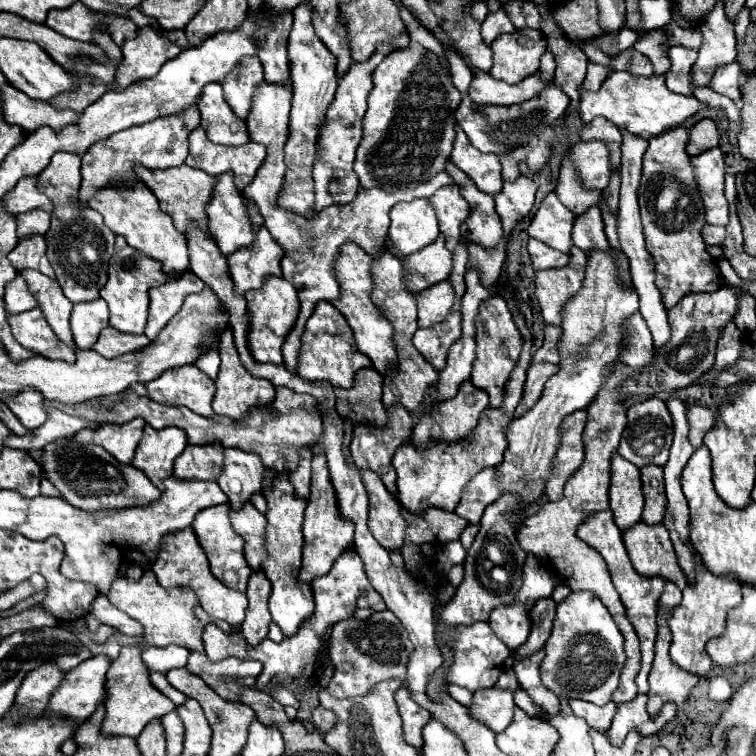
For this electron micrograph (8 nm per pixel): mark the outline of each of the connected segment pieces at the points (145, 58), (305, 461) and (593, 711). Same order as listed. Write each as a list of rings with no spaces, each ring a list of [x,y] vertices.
[[[140,27],[136,37],[126,39],[122,45],[122,61],[116,67],[116,81],[120,87],[128,87],[130,83],[152,79],[152,75],[180,51],[182,47],[164,37],[158,27]]]
[[[302,451],[298,471],[290,473],[290,483],[294,485],[298,497],[304,499],[308,497],[308,487],[310,487],[310,459],[312,459],[312,451]]]
[[[570,699],[570,709],[574,715],[586,719],[586,723],[590,727],[594,727],[596,731],[608,731],[614,713],[616,713],[616,705],[608,703],[608,705],[594,705],[594,703],[586,703],[586,701],[578,701],[578,699]]]

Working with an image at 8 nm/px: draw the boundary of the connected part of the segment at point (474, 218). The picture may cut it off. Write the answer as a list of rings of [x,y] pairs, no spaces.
[[[450,161],[446,163],[446,171],[454,177],[460,187],[460,193],[472,207],[472,215],[462,225],[462,239],[482,245],[484,249],[494,249],[504,239],[504,229],[494,209],[492,195],[478,191],[478,187]]]

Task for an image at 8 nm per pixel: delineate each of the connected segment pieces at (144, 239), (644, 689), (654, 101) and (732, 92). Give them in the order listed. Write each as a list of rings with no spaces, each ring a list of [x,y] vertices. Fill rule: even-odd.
[[[138,181],[130,191],[116,191],[114,187],[106,187],[104,191],[94,195],[90,207],[104,217],[104,223],[108,225],[108,229],[112,229],[112,233],[122,235],[130,247],[162,263],[162,271],[166,275],[190,271],[186,235],[176,231],[172,217],[160,209],[156,195],[152,195],[152,191],[142,181]]]
[[[610,509],[606,511],[600,511],[596,515],[592,515],[588,521],[584,521],[580,527],[578,527],[578,533],[576,533],[586,545],[590,545],[592,549],[596,549],[606,565],[608,565],[608,571],[610,571],[610,577],[612,577],[612,583],[622,599],[622,605],[626,609],[626,615],[628,615],[628,621],[632,623],[632,627],[636,629],[636,635],[640,639],[640,653],[642,653],[642,661],[640,661],[640,671],[636,675],[636,685],[638,685],[638,691],[640,693],[648,693],[648,671],[652,667],[652,659],[654,659],[654,639],[656,639],[656,613],[658,613],[658,599],[664,591],[664,579],[658,579],[658,577],[642,577],[634,571],[630,559],[628,559],[628,553],[626,553],[626,547],[624,547],[624,541],[622,541],[622,531],[616,527],[616,523],[612,521],[612,513]]]
[[[612,71],[604,79],[604,83],[598,91],[588,91],[588,89],[584,89],[584,85],[580,85],[578,93],[580,93],[582,123],[590,123],[594,117],[604,117],[604,119],[612,121],[618,129],[640,135],[644,139],[660,135],[664,129],[686,121],[696,111],[706,107],[696,97],[684,97],[684,95],[668,91],[662,75],[638,77],[628,71]]]
[[[738,61],[730,63],[730,65],[720,65],[710,81],[708,87],[712,87],[716,93],[722,93],[726,97],[730,97],[732,101],[740,99],[740,85],[744,81],[742,75],[742,67]]]

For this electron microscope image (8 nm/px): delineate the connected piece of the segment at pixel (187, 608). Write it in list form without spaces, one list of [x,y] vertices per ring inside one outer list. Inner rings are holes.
[[[144,571],[140,579],[130,579],[130,577],[116,579],[110,587],[108,599],[114,607],[118,607],[126,615],[142,623],[146,643],[155,647],[180,645],[180,647],[192,647],[192,651],[205,652],[202,642],[204,625],[194,613],[198,599],[192,589],[184,589],[184,587],[164,589],[162,585],[158,585],[152,571]]]

